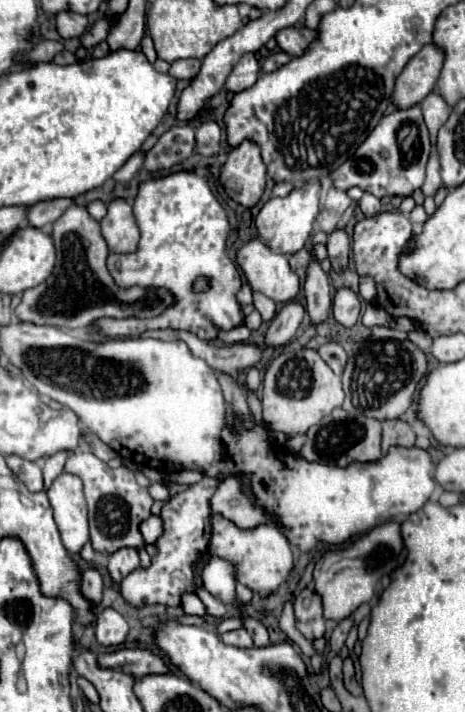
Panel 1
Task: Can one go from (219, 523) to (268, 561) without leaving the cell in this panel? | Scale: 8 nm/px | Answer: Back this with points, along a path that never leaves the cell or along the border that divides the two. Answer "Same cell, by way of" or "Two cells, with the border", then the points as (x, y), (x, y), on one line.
Same cell, by way of (253, 548)

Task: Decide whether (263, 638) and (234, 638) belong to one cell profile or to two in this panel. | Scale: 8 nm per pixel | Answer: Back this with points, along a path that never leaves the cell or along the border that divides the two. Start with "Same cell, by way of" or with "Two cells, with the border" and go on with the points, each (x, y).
Two cells, with the border (243, 628), (245, 628), (245, 630), (247, 630), (247, 632), (250, 633), (250, 635), (253, 637), (254, 645)

